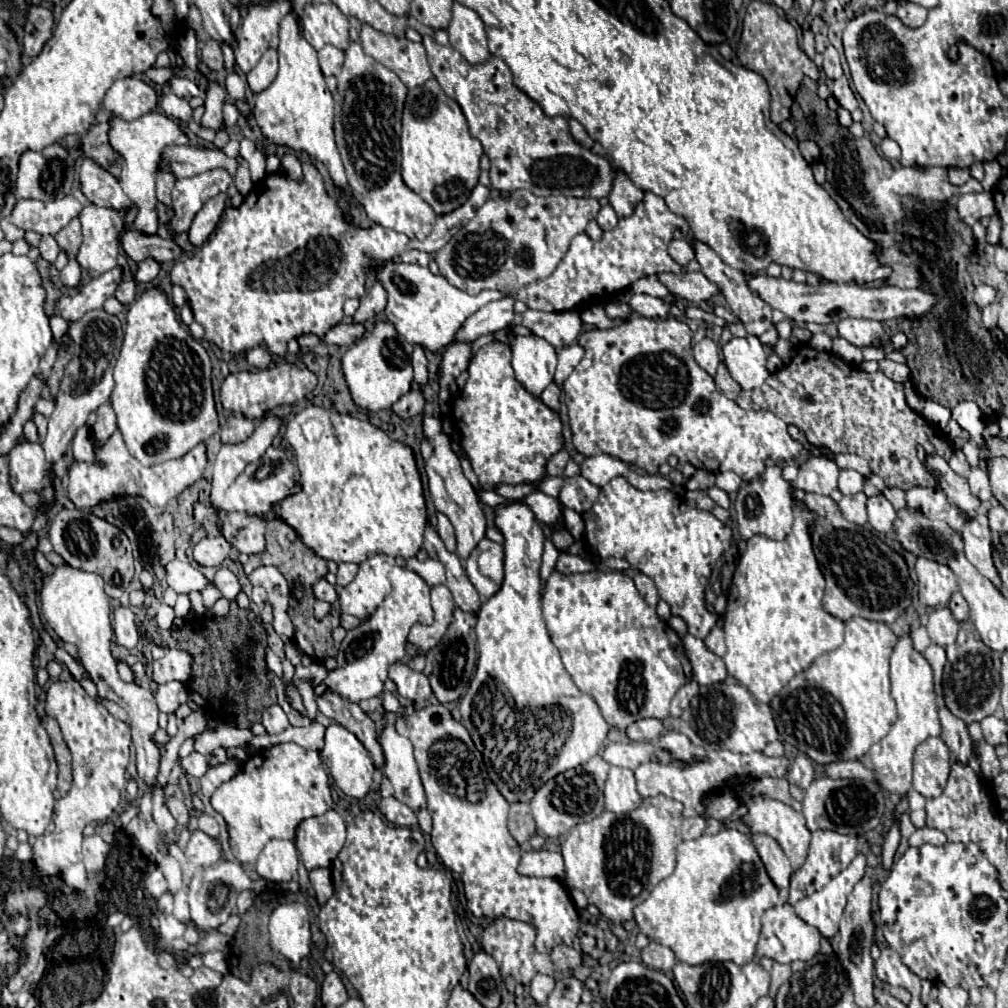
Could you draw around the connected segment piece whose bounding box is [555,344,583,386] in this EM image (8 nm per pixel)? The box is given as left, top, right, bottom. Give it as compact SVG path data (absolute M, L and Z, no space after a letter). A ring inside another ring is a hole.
M573 344L569 348L563 348L558 353L558 362L555 371L555 382L561 386L565 382L565 378L573 372L573 368L581 362L583 358L583 348L579 344Z

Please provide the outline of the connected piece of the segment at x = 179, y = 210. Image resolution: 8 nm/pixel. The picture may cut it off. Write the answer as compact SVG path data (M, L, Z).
M215 168L193 178L177 180L171 194L173 218L165 224L171 238L177 238L181 232L187 232L195 214L203 208L207 200L217 196L219 192L227 192L233 184L233 176L223 168Z

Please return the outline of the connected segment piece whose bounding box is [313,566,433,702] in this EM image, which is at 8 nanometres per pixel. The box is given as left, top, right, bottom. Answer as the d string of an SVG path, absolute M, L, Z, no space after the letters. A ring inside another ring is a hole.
M395 566L389 574L389 580L393 584L393 594L385 598L385 602L371 614L367 622L347 632L337 654L337 668L329 670L325 680L313 688L317 696L321 696L327 688L351 702L379 696L383 692L383 682L387 680L387 668L403 658L403 648L407 644L407 634L413 622L433 622L429 584L421 576L407 568Z

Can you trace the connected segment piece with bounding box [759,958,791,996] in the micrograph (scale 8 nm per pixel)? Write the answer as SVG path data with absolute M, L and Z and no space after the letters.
M761 958L759 960L761 966L771 974L771 988L769 988L769 996L775 996L777 988L789 980L791 976L791 966L789 964L781 964L781 962L775 962L775 960L769 960L769 958Z

